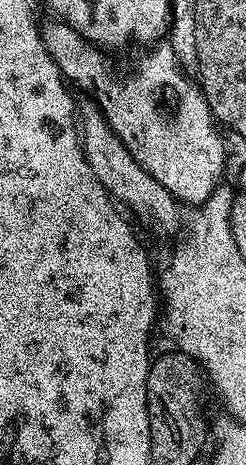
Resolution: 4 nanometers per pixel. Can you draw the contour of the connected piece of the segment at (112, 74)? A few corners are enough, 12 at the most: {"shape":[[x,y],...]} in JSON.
{"shape":[[56,18],[43,46],[182,205],[223,180],[225,136],[169,43],[124,84]]}

